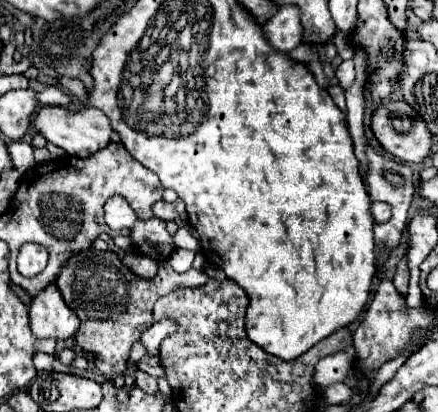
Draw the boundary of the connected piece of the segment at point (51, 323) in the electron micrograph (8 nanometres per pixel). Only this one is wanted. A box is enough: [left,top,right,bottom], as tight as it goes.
[29,286,79,340]

